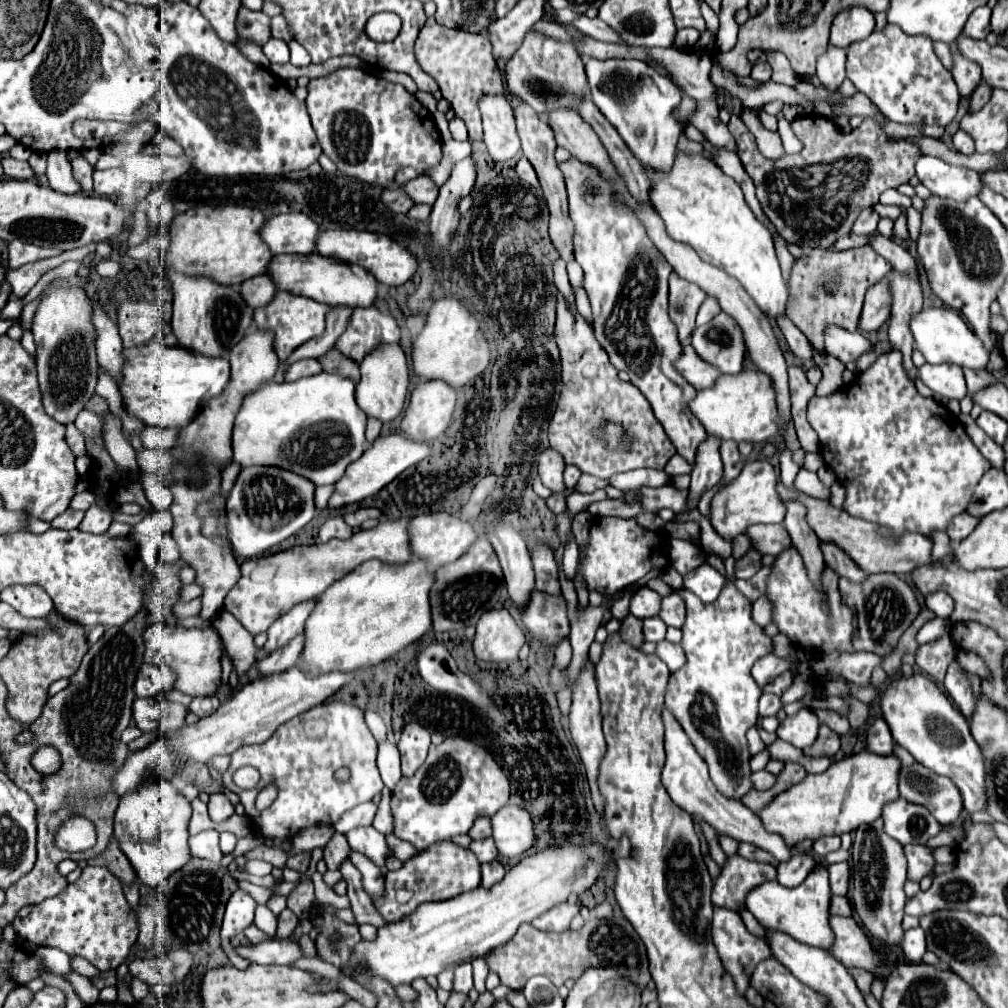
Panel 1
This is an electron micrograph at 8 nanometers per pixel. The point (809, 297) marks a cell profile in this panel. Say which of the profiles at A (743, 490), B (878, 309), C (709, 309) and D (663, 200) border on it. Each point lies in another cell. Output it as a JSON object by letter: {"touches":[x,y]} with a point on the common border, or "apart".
{"A":"apart","B":{"touches":[863,301]},"C":"apart","D":{"touches":[788,300]}}

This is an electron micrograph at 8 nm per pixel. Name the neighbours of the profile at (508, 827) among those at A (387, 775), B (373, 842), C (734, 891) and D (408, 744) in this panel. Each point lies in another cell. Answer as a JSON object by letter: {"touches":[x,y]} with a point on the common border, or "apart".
{"A":"apart","B":"apart","C":"apart","D":"apart"}

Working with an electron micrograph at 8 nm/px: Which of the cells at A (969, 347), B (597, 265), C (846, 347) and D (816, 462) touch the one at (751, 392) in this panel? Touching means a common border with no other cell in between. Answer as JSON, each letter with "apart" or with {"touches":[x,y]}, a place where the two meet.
{"A":"apart","B":{"touches":[694,416]},"C":"apart","D":"apart"}

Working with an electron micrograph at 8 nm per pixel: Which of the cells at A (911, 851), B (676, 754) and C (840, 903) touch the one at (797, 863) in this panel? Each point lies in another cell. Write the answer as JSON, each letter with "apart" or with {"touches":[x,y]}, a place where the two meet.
{"A":"apart","B":{"touches":[788,860]},"C":"apart"}

